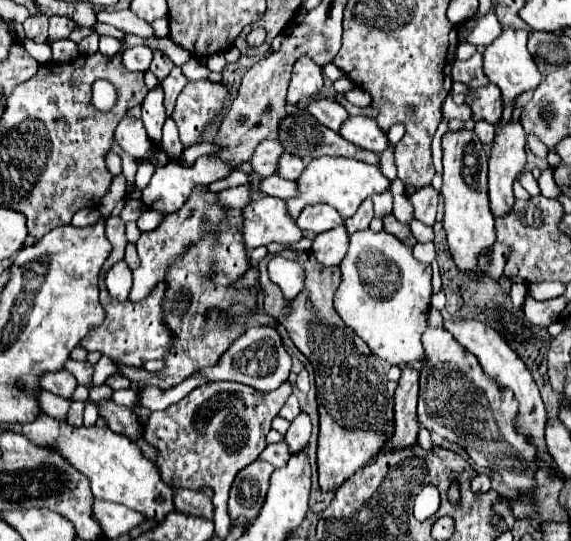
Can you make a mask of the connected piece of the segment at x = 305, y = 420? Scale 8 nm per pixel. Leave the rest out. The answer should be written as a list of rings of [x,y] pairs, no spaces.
[[[301,412],[289,426],[287,434],[285,434],[285,442],[291,450],[291,454],[299,454],[307,448],[309,442],[309,434],[311,434],[311,420],[305,412]]]

